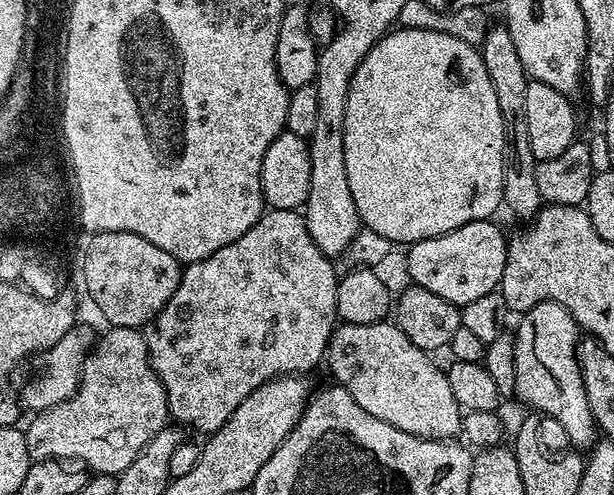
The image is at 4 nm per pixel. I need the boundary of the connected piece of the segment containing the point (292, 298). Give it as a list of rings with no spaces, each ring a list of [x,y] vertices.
[[[266,209],[257,223],[251,228],[247,228],[247,232],[243,232],[243,236],[239,236],[239,240],[231,240],[231,244],[223,244],[223,248],[219,248],[219,252],[211,252],[211,256],[207,256],[203,260],[188,263],[182,269],[181,279],[171,300],[167,300],[164,308],[143,330],[149,353],[149,363],[163,384],[165,395],[169,397],[170,419],[182,427],[190,426],[191,429],[198,430],[202,436],[211,435],[219,428],[223,428],[223,424],[232,416],[239,404],[264,382],[281,375],[300,375],[302,372],[307,372],[305,370],[311,369],[312,366],[319,365],[320,362],[322,365],[329,349],[329,340],[339,322],[337,316],[338,281],[339,275],[335,272],[330,255],[324,254],[315,244],[315,240],[311,240],[311,232],[307,232],[304,213],[296,210]]]

